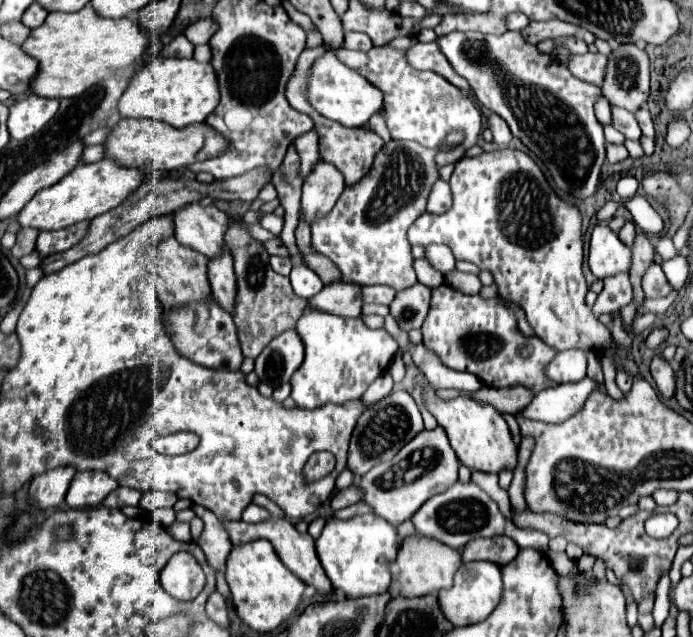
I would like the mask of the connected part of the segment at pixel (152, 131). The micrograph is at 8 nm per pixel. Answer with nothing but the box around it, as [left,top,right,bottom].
[105,118,227,172]

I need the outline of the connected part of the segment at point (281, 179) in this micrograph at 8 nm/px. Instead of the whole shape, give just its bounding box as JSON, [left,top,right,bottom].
[273,144,303,258]

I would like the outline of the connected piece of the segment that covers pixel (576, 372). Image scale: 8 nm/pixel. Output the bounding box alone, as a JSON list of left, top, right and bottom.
[547,350,587,384]

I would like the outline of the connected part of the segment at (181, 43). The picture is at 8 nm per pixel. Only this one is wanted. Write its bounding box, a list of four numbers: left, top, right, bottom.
[161,36,193,58]

